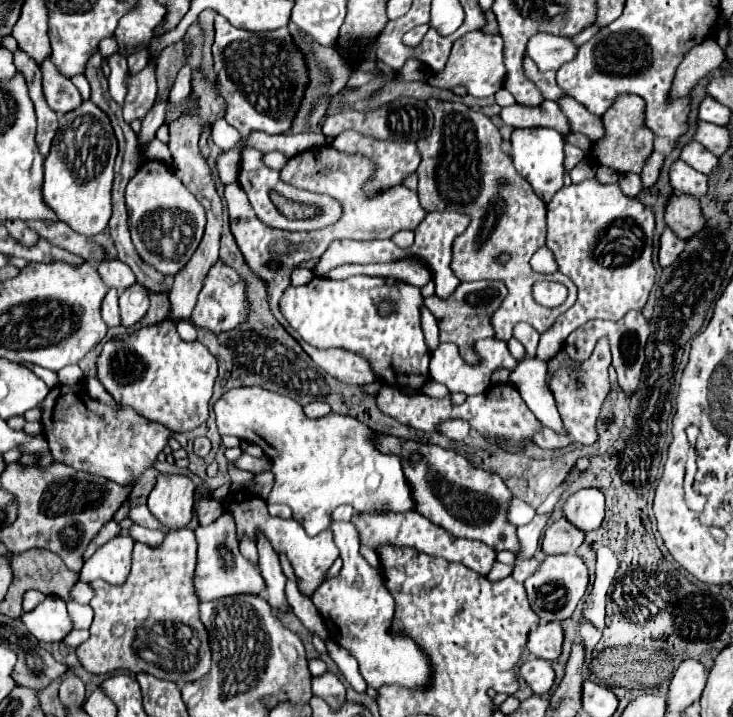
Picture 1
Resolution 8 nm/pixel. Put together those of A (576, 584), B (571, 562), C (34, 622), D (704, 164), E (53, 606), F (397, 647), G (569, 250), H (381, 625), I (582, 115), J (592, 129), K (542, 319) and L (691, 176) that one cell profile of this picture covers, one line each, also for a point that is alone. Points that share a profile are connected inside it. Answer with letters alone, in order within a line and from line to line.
A B
C E
D
F H
G
I J
K
L

